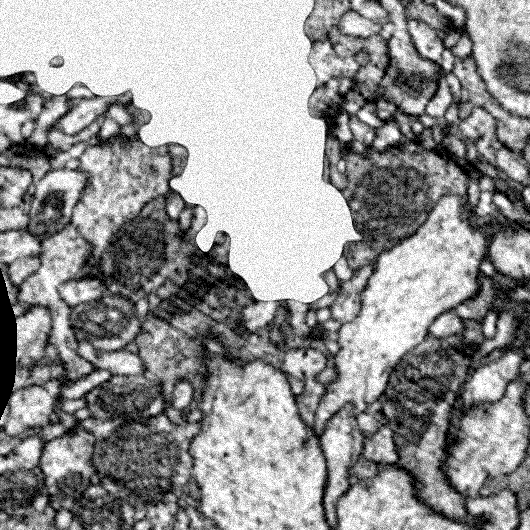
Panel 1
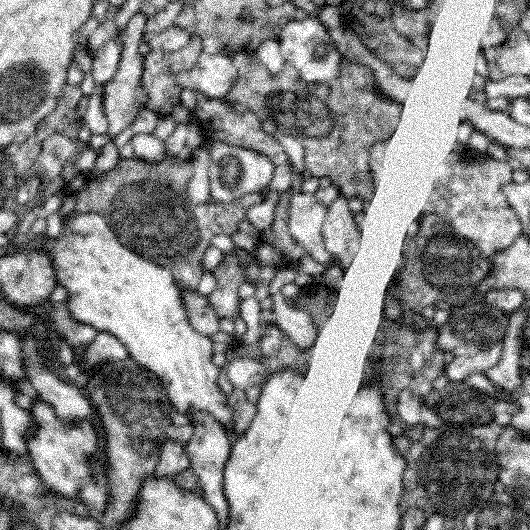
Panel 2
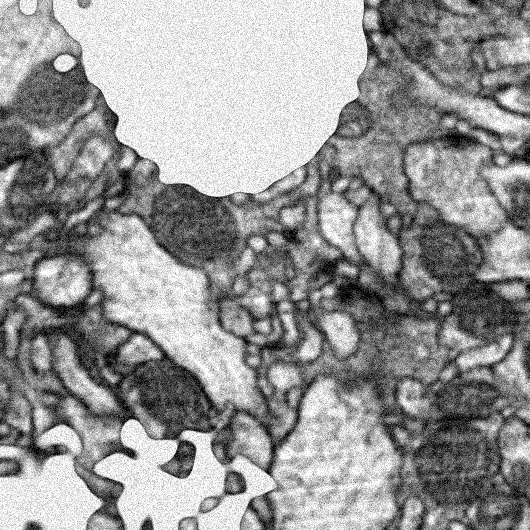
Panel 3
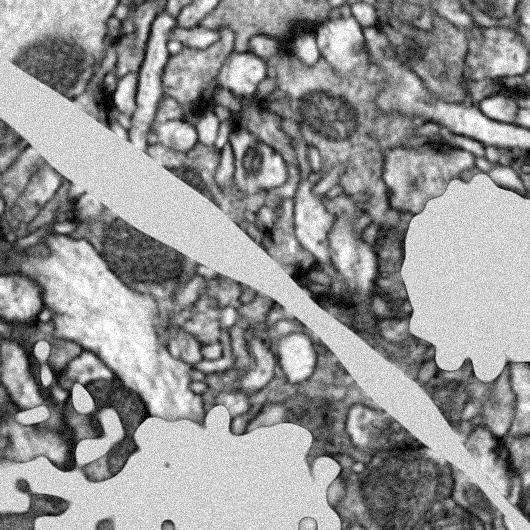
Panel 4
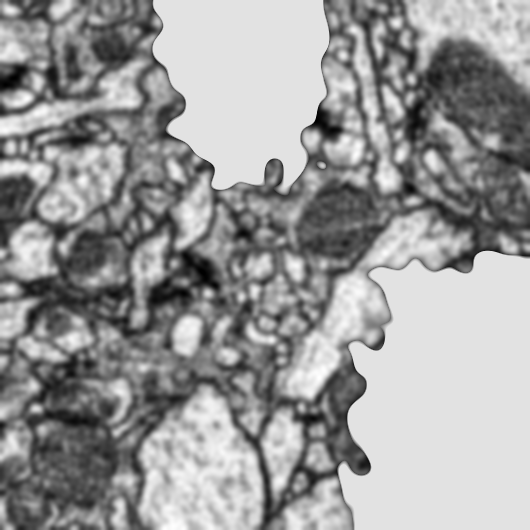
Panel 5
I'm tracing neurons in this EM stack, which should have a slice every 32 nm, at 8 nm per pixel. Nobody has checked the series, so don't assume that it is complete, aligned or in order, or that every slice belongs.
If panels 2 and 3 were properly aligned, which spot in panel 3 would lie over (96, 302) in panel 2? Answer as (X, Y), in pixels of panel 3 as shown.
(132, 303)

